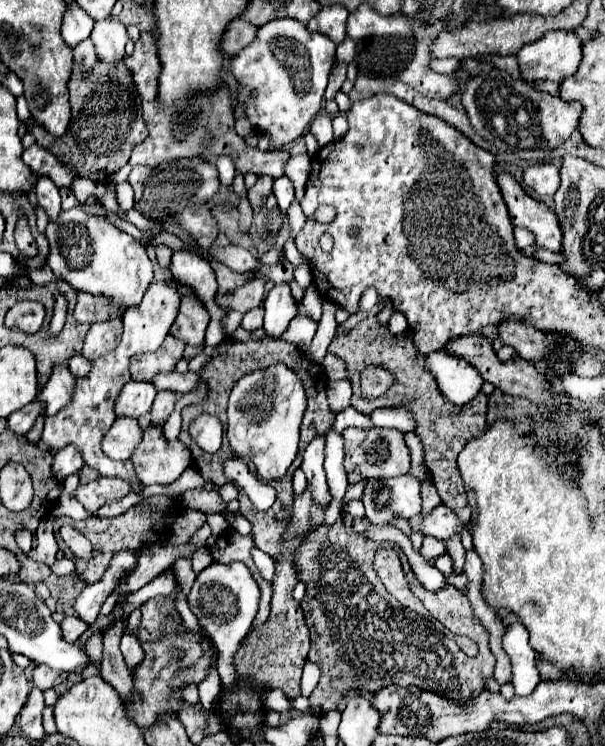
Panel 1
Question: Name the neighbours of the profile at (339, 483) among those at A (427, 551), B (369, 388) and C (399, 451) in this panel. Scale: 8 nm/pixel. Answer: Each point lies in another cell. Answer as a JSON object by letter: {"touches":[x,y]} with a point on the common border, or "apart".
{"A":"apart","B":"apart","C":{"touches":[344,454]}}

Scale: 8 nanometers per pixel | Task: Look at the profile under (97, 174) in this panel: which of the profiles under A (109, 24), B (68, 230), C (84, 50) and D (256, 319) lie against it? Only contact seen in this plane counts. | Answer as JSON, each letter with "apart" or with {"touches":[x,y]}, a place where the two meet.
{"A":{"touches":[109,62]},"B":"apart","C":{"touches":[84,69]},"D":"apart"}

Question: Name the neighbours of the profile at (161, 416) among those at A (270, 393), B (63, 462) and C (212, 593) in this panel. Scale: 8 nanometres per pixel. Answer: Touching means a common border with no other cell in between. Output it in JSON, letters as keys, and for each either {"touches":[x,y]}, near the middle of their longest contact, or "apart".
{"A":"apart","B":"apart","C":"apart"}

